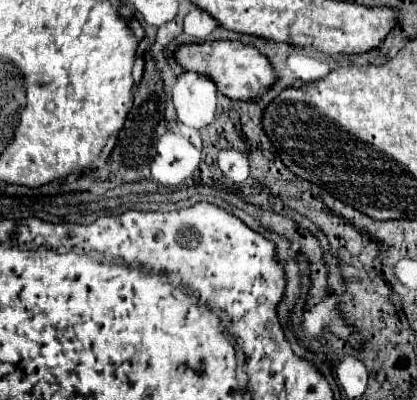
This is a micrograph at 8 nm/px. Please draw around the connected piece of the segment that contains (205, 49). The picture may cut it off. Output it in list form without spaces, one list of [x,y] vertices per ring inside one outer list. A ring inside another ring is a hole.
[[[215,40],[215,42],[199,42],[199,44],[181,44],[175,52],[175,60],[183,70],[193,70],[211,78],[217,90],[233,100],[249,100],[259,92],[265,92],[275,82],[275,72],[265,54],[257,48],[229,42],[229,40]]]

